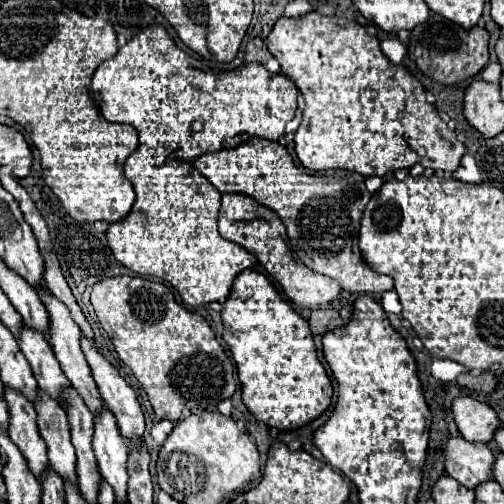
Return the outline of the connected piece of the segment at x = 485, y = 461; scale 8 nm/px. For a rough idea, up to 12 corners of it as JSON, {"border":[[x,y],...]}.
{"border":[[458,434],[442,440],[446,474],[476,488],[492,478],[494,454]]}

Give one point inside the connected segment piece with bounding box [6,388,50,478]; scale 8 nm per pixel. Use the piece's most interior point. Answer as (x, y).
(24, 433)

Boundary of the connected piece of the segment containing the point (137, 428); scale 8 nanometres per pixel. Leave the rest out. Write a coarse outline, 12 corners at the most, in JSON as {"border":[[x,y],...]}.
{"border":[[84,340],[102,400],[130,444],[144,434],[144,414],[118,370]]}

